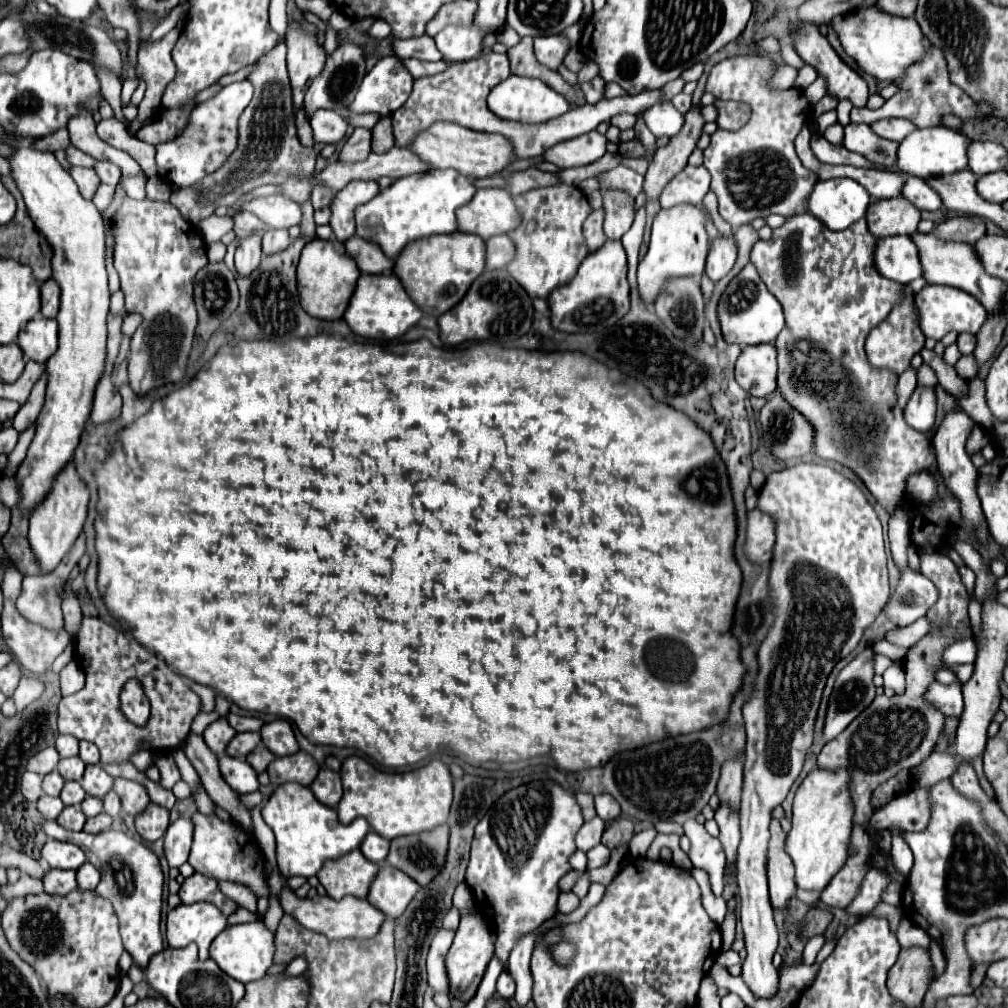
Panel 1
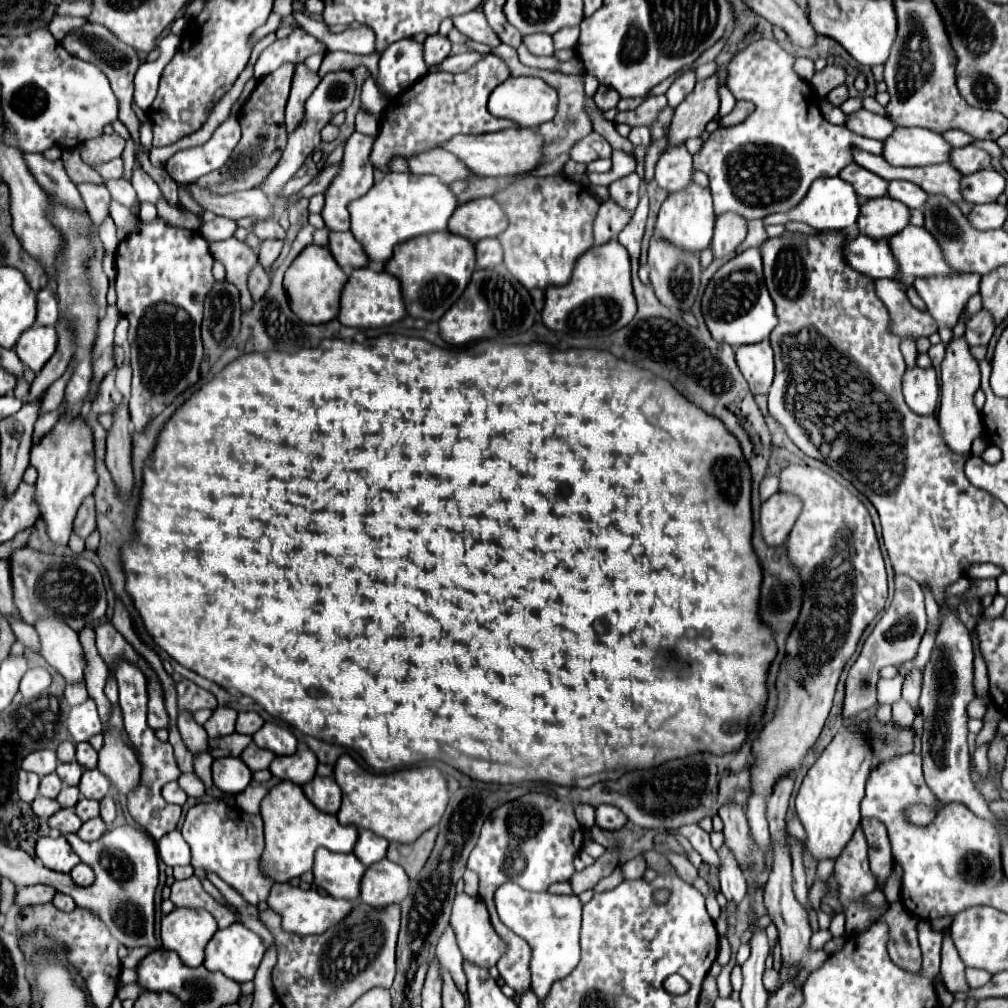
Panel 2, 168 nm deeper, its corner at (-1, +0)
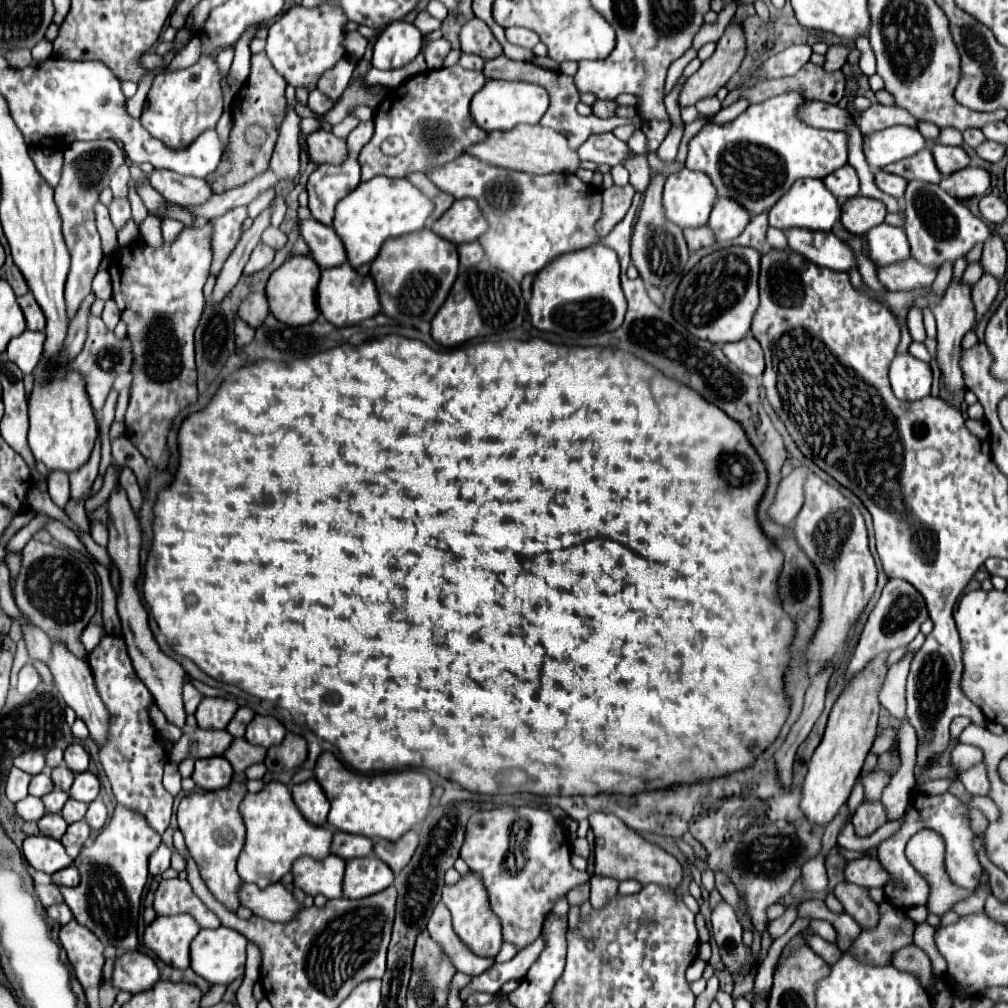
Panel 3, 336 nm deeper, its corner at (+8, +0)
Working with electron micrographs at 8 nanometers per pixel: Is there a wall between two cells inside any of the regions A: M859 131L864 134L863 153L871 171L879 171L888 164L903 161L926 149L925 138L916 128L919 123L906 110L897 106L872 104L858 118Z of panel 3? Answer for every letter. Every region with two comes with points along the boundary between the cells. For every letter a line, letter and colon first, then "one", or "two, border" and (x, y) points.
A: two, border (915, 127), (895, 124), (864, 135)

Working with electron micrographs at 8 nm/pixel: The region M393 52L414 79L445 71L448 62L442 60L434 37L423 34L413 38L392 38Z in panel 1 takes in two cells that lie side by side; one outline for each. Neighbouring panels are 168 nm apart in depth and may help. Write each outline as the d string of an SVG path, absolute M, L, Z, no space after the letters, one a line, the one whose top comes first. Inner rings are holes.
M423 34L413 38L392 38L393 52L399 59L416 58L428 62L440 62L442 55L434 37Z
M416 58L410 59L400 59L403 63L403 66L409 74L412 74L414 79L426 76L426 75L435 75L438 72L445 71L448 67L448 62L445 60L440 60L440 62L428 62L419 60Z

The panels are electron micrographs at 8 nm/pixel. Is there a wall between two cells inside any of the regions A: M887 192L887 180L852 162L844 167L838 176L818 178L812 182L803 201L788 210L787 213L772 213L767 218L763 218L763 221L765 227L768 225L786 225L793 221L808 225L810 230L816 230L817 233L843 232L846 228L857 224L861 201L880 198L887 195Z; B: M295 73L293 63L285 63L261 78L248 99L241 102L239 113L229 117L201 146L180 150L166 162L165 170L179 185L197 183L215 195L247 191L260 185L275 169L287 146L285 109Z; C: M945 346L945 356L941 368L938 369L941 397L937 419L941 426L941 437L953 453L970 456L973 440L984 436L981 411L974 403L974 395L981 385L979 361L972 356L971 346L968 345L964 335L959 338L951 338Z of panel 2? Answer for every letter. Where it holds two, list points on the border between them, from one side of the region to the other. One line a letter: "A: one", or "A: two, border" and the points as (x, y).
A: two, border (837, 176), (841, 177), (853, 188), (860, 201)
B: two, border (236, 116), (240, 128), (237, 144), (219, 168), (204, 174), (197, 182)
C: one

